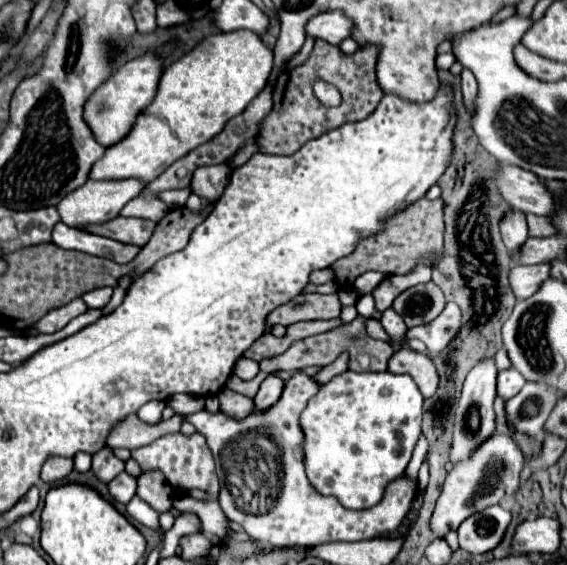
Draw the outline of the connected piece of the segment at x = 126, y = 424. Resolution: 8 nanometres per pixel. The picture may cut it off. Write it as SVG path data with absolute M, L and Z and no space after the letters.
M135 414L123 418L119 424L115 424L107 436L107 446L111 448L129 448L135 450L139 446L147 446L153 440L157 440L159 436L171 434L171 432L179 432L183 418L181 416L173 416L171 420L163 420L155 426L143 424Z

